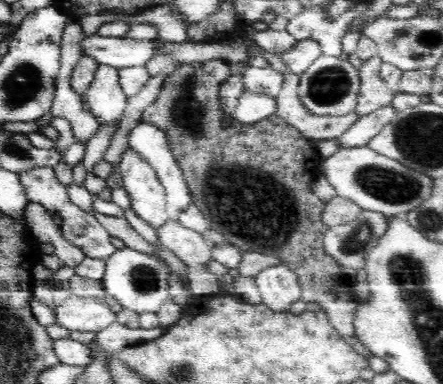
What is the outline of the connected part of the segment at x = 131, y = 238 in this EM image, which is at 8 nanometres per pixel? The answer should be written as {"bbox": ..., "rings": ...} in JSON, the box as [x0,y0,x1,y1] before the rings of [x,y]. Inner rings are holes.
{"bbox":[94,214,159,255],"rings":[[[94,214],[96,221],[110,233],[110,236],[116,236],[123,240],[126,247],[130,247],[141,253],[148,255],[159,255],[156,253],[154,246],[146,241],[141,235],[130,226],[124,217],[109,216],[108,214]]]}

